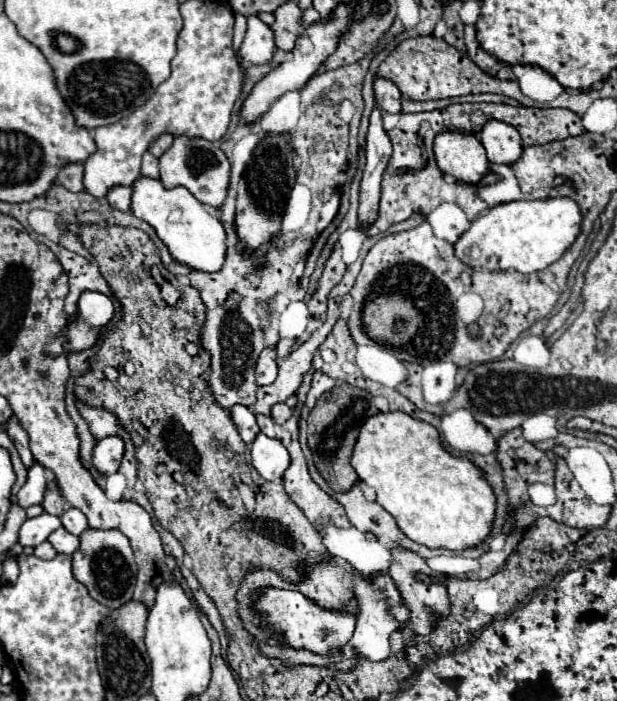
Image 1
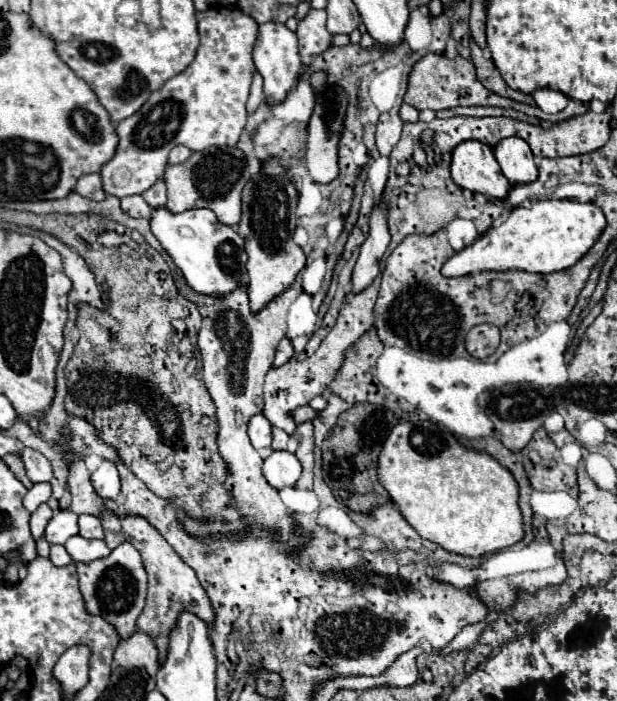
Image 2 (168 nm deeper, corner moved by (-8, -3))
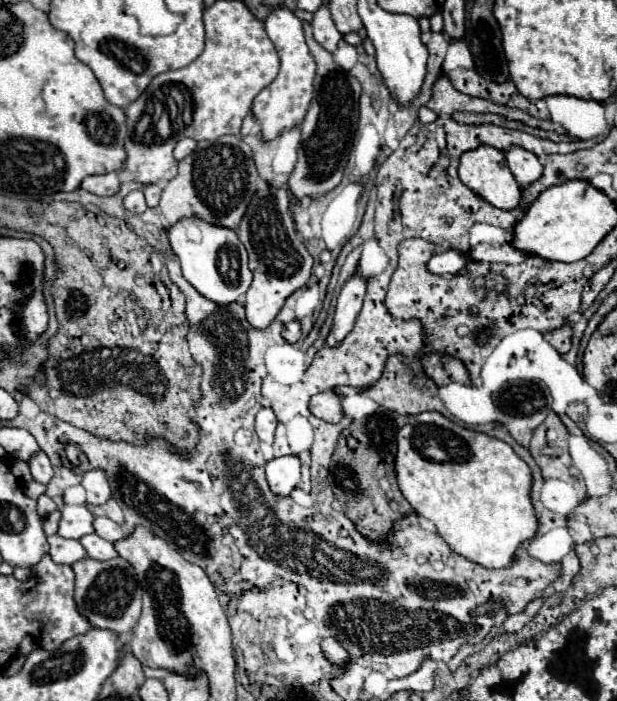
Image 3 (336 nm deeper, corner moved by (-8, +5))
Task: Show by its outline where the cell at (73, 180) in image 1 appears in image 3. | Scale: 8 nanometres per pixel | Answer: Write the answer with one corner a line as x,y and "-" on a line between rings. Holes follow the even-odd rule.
113,171
113,173
103,173
103,175
89,175
83,179
81,187
95,195
115,195
119,189
119,183
121,183
119,175

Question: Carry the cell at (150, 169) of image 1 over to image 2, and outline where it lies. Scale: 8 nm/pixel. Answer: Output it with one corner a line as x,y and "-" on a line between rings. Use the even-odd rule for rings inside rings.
159,181
159,185
153,185
151,189
147,189
143,193
143,199
149,203
149,207
157,209
157,207
163,207
165,205
165,197
167,197
167,187
163,181

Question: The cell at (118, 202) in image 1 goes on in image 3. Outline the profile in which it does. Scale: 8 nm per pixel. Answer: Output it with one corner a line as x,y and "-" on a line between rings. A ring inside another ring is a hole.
131,191
127,197
125,197
125,209
133,211
133,213
143,213
147,209
147,203
145,203
145,197
141,191

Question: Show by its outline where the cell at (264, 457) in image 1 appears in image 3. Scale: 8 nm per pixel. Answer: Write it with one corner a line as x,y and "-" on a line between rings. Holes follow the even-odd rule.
283,455
267,461
267,481
275,495
289,495
293,487
299,483
299,457

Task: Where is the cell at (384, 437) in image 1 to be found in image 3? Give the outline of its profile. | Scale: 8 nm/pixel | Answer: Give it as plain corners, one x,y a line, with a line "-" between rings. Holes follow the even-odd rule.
419,413
415,415
415,425
403,425
403,429
399,429
397,433
397,453
395,453
395,477
397,477
397,483
399,483
399,489
403,493
403,497
411,503
411,507
415,509
417,515
429,519
435,527
437,527
437,533
447,541
447,545
467,557
469,561
475,561
487,569
499,569
499,567
509,567
511,561
513,561
513,555
515,555
515,549
531,539
537,531
537,517
535,517
535,511
533,511
533,505
531,505
531,499
529,499
529,489
531,489
531,469
527,467
527,463
505,443
505,441
499,441
491,435
485,435
485,433
477,433
477,431
471,431
471,429
465,429
457,423
453,423
451,419
443,417
441,413

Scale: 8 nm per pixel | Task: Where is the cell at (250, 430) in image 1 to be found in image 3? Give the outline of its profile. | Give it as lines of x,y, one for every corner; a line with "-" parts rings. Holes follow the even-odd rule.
263,407
263,409
257,413
255,427
257,427
257,435
259,435
259,439
261,439
261,441
267,441
267,443
271,443
271,441
273,441
275,427
277,427
277,419
275,419
275,413
273,413
273,409
269,409
269,407

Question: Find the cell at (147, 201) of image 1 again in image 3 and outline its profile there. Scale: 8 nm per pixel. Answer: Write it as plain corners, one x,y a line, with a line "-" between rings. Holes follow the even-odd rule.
185,217
167,227
167,237
173,253
181,261
183,277
207,299
227,305
239,301
251,285
251,271
247,267
247,251
237,237
235,229
211,225
201,217

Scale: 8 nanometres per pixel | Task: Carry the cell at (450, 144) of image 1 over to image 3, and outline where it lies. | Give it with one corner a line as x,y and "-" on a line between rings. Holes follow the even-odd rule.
479,145
479,149
471,149
463,153
459,159
459,179
485,201
499,209
515,209
521,201
521,187
517,185
513,173
507,167
505,153
499,149
491,149
489,145

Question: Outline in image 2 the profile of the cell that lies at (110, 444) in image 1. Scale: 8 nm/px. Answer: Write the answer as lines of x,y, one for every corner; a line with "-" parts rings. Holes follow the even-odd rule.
103,461
101,467
91,473
91,485
99,497
115,499
119,495
119,473
115,463

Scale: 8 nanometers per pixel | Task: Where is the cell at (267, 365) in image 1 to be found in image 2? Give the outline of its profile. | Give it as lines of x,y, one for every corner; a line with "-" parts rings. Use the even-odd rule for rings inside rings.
283,337
281,339
281,343
279,343
279,347
277,347
277,355
275,355
275,367
281,367
281,365
285,365
289,359
293,357
293,345
291,345
291,341
287,339
287,337

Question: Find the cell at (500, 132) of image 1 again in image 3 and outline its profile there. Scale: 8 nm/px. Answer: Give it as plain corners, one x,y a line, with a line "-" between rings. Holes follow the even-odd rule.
515,145
515,147
507,149
505,159
507,159
507,165
509,165
511,173
515,175
517,183
521,187
527,187
529,183
537,181
541,177
541,173
543,173
543,165
539,163
539,159
531,151
527,151
523,147

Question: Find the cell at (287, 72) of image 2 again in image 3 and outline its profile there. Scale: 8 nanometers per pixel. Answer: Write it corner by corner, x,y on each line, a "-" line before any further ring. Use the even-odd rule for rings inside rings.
279,7
273,9
265,19
265,29
269,39
273,41
277,53
279,53
279,73
271,85
267,85
253,101
253,113
263,123
263,139
277,137
283,129
299,125
307,113
307,107
313,97
313,77
315,77
315,61
307,49
301,19
297,19
289,9

